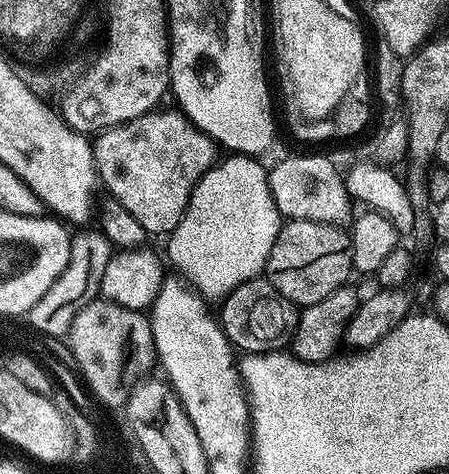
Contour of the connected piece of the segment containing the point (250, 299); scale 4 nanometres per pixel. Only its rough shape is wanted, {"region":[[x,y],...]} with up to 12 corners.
{"region":[[265,278],[222,297],[240,353],[290,345],[300,309]]}

